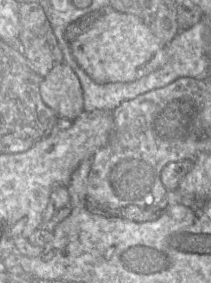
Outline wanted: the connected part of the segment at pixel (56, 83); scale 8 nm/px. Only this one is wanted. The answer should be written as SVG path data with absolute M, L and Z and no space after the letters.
M65 63L54 67L44 77L40 95L43 102L59 117L61 127L65 127L84 112L80 81Z

